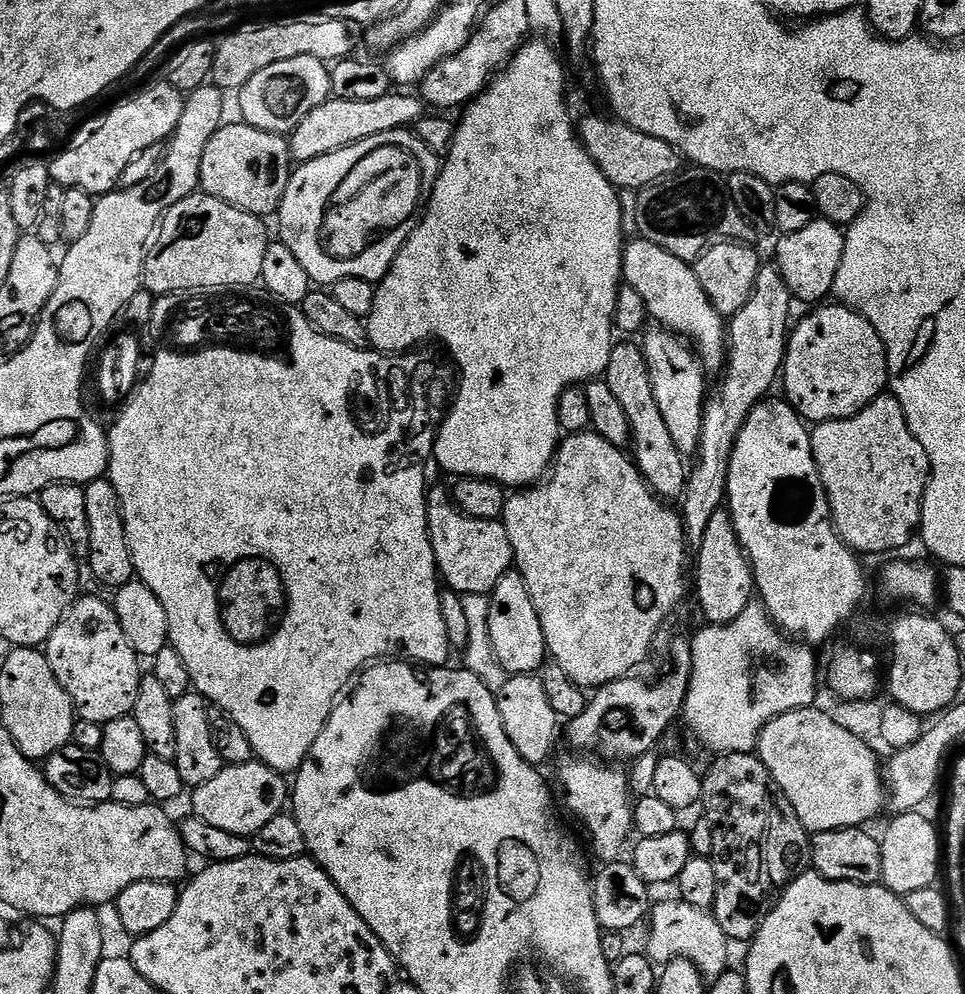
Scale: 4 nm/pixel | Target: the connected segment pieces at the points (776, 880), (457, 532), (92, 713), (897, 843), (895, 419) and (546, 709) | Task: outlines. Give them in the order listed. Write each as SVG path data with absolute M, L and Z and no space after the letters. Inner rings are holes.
M725 752L713 760L716 761L712 769L708 773L705 771L702 776L703 815L712 823L714 830L714 850L710 859L718 874L718 898L710 911L729 941L751 942L764 919L772 913L772 906L779 900L780 893L797 876L812 868L812 836L802 826L798 814L794 814L794 806L790 806L786 794L776 785L759 755L752 752Z
M427 489L428 533L434 550L436 567L443 583L451 591L464 596L488 596L494 586L510 571L514 564L510 534L506 534L500 520L470 518L457 510L449 489Z
M81 595L58 626L54 626L46 655L54 678L58 678L62 690L72 699L72 707L80 720L105 725L132 715L142 675L141 661L130 642L126 642L116 609L109 601L107 604L96 596Z
M923 811L902 812L893 815L892 821L888 824L884 836L880 840L882 850L882 883L884 887L903 898L914 890L926 890L937 883L936 875L942 872L942 836L936 833L936 828L924 817Z
M880 396L870 406L845 420L827 420L811 429L812 457L820 471L828 505L832 511L832 524L846 547L857 554L864 552L896 552L911 542L920 526L920 511L924 491L928 485L930 462L926 450L914 438L906 422L906 414L895 396Z
M509 675L504 681L502 690L495 693L496 708L500 711L499 727L506 730L510 742L514 742L514 750L522 754L528 764L544 766L556 748L556 739L562 736L562 721L557 716L554 706L546 699L546 690L542 690L539 675Z

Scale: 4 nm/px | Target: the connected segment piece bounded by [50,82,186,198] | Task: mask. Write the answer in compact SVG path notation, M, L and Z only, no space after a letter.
M152 82L147 85L145 92L140 92L137 96L132 96L129 100L124 100L121 104L113 106L109 112L104 112L101 116L96 116L93 120L88 120L76 132L76 137L72 141L67 141L68 149L57 158L51 161L51 183L61 189L77 188L86 190L93 198L105 196L107 192L116 191L122 170L142 154L142 150L150 150L150 146L155 144L163 145L175 133L178 122L182 118L184 109L185 93L174 90L167 82Z

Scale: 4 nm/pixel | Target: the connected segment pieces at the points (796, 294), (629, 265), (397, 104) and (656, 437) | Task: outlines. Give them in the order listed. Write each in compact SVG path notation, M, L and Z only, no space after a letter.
M817 218L803 230L786 232L779 237L781 240L776 244L774 267L782 274L790 294L799 303L801 300L807 306L816 306L832 296L834 278L838 274L838 266L842 266L844 233L841 225Z
M643 238L629 243L624 250L623 283L638 290L642 302L646 302L649 317L657 325L689 341L700 357L700 363L709 373L719 373L726 363L726 320L706 298L702 282L698 282L695 267L682 258L674 258L662 246Z
M393 90L370 102L350 102L335 98L322 102L322 106L310 110L310 114L306 114L306 118L302 118L302 122L298 122L298 126L290 134L293 161L297 165L305 164L334 150L354 146L366 138L374 138L374 134L411 129L426 114L426 105L419 95L411 96L408 92L411 91Z
M636 342L624 343L628 344L617 343L612 349L606 381L622 410L626 410L632 431L630 452L636 469L644 475L644 481L657 496L672 502L675 496L676 499L683 497L684 487L688 484L686 457L680 453L678 446L674 446L670 430L666 430L666 422L658 411L658 402L654 402L654 386L650 386L650 370L646 366L643 347Z

